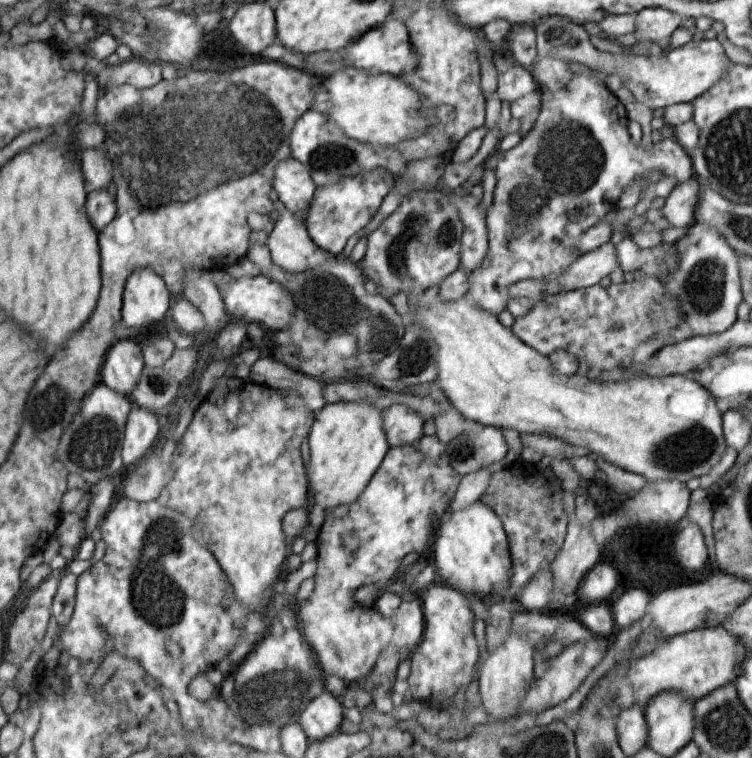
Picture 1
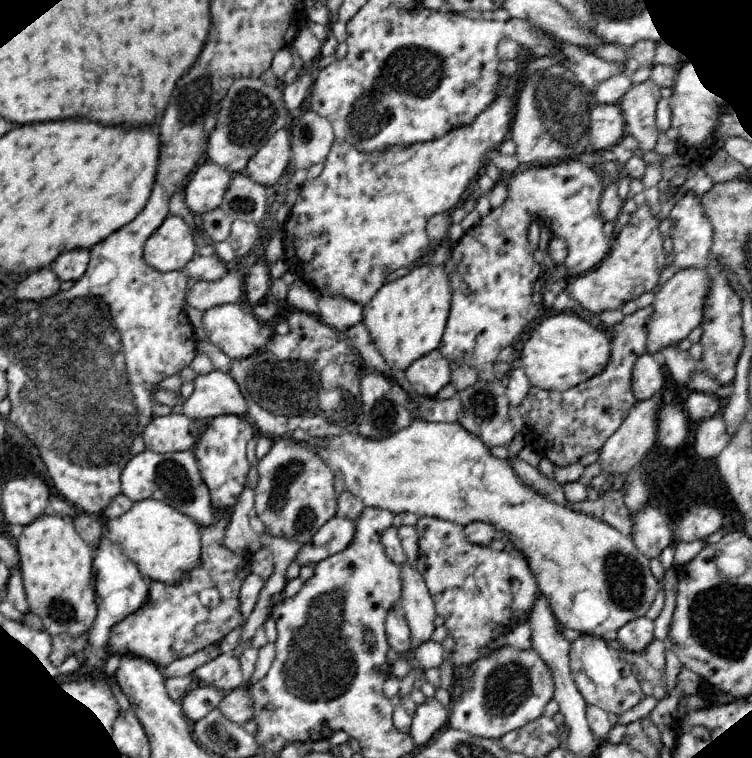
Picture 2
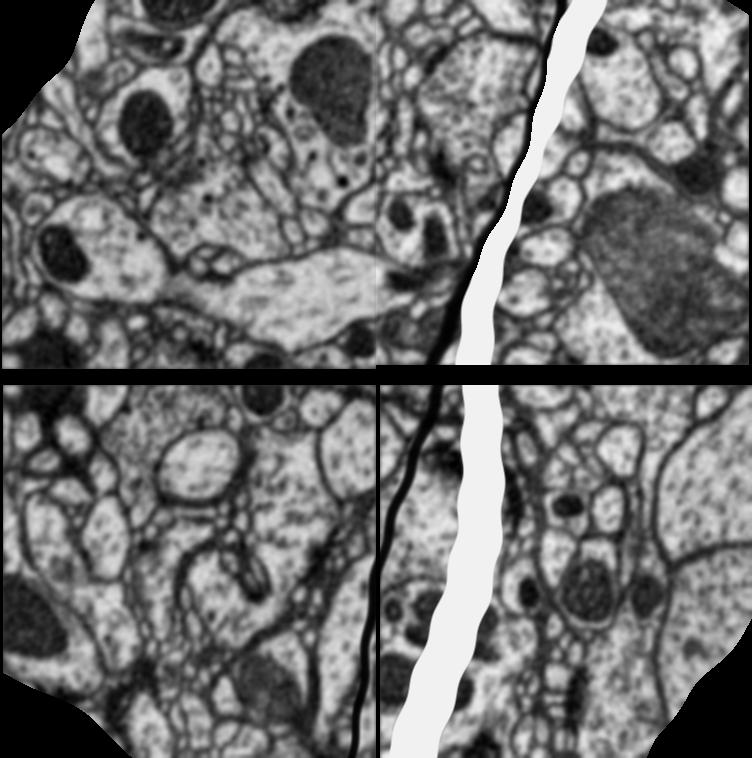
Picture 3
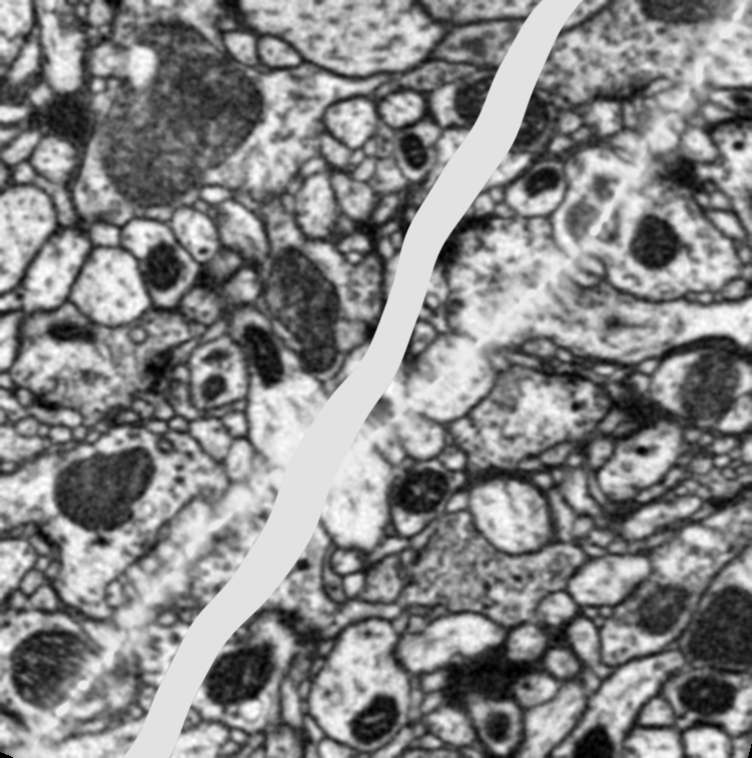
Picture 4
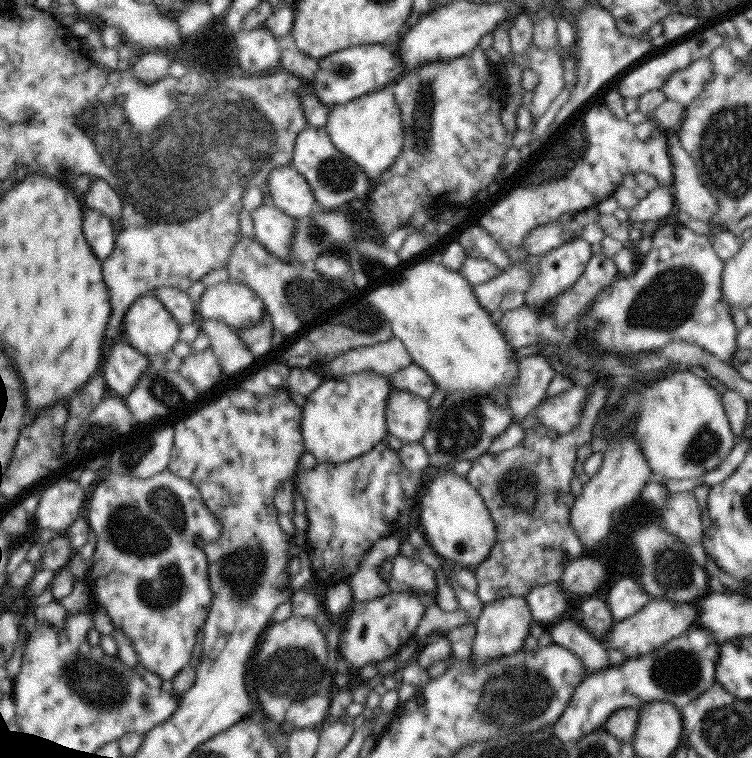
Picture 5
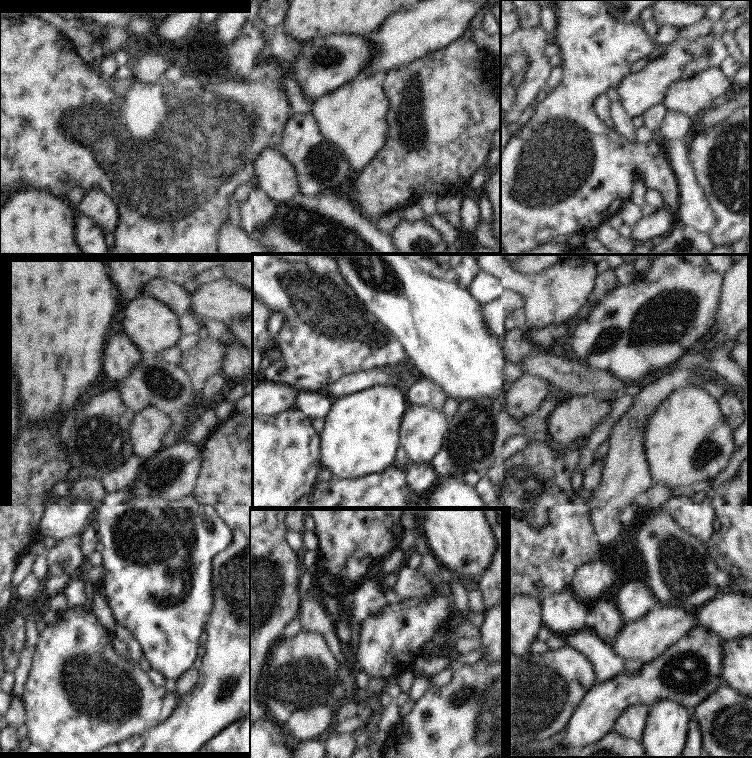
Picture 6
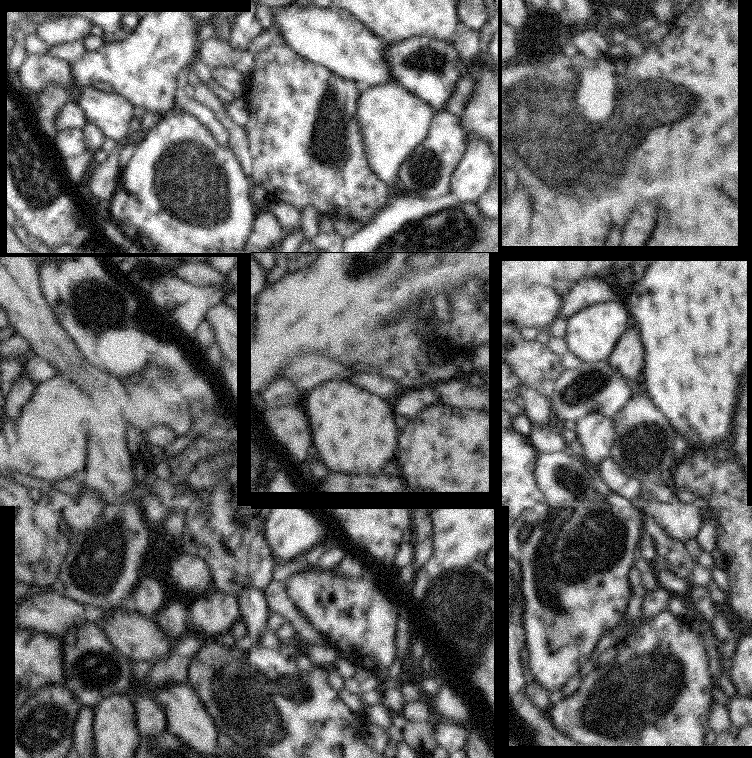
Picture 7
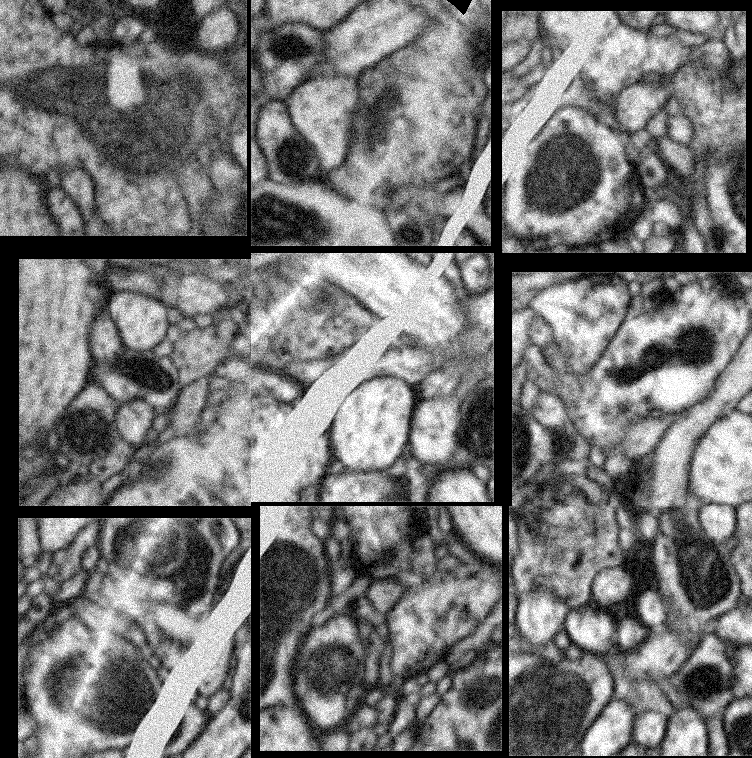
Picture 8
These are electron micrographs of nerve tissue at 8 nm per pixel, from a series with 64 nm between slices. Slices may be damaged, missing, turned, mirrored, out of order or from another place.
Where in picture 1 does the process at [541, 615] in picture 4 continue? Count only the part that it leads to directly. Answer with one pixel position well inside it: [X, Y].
[534, 596]

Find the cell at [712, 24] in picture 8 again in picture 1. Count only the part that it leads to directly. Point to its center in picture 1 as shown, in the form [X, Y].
[652, 25]

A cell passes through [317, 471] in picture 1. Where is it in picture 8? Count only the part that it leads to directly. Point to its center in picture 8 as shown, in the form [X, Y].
[371, 425]

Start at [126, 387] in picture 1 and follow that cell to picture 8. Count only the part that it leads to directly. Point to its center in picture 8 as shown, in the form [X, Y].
[105, 342]

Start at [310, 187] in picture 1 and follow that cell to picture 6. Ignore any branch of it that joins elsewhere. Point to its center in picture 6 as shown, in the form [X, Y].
[277, 176]

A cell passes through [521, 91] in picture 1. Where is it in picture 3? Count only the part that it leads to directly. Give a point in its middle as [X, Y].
[417, 35]

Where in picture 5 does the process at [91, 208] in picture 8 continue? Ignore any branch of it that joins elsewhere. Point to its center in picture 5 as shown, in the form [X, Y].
[102, 198]

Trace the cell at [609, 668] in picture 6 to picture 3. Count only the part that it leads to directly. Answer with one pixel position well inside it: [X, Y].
[69, 490]

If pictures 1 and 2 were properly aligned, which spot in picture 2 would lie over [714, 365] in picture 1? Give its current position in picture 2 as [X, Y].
[573, 653]

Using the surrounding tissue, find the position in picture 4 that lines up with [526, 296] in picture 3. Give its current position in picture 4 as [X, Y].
[250, 240]

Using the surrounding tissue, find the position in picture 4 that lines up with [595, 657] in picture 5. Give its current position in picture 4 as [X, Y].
[600, 672]

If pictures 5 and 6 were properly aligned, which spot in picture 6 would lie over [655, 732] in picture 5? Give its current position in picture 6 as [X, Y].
[665, 731]

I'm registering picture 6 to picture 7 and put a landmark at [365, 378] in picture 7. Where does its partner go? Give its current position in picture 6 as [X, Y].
[353, 381]

